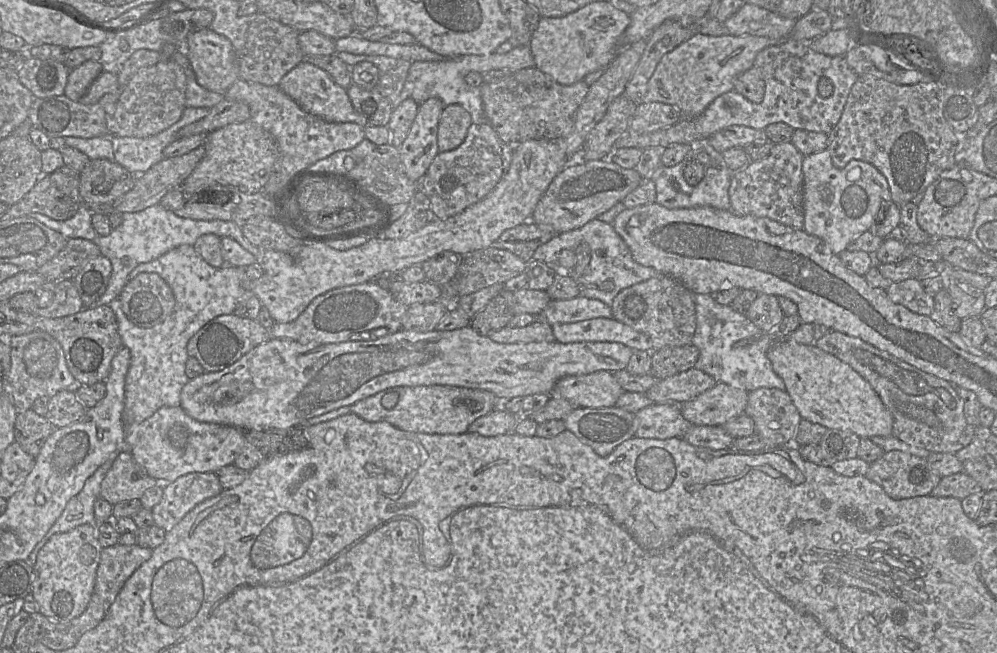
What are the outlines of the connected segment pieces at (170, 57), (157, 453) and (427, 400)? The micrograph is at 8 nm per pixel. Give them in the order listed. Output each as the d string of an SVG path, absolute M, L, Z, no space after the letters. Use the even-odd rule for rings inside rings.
M166 43L160 50L161 59L155 65L140 69L130 79L121 93L113 111L107 114L108 136L147 137L160 133L176 123L182 116L185 105L186 75L189 60L176 43Z
M162 407L138 426L138 442L129 452L135 462L159 483L171 483L194 472L214 472L234 464L246 446L244 433L239 429L214 423L199 422L180 407Z
M401 386L380 391L351 405L351 412L368 422L386 421L398 429L426 434L463 434L479 417L497 408L498 398L487 390L456 386ZM388 391L398 393L398 402L392 409L382 406L381 400Z

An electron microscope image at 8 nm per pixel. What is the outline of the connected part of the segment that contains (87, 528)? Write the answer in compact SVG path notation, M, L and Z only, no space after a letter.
M83 524L72 531L54 534L39 550L33 566L32 595L39 604L39 612L51 621L68 621L80 616L87 608L96 582L101 546L96 524Z

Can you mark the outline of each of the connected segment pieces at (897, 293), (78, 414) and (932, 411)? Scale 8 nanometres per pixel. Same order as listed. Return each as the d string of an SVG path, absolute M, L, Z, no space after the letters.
M918 279L892 282L886 290L889 299L913 313L930 316L934 307L934 297L927 294Z
M62 390L50 399L45 417L55 428L62 428L80 421L86 411L73 390Z
M829 331L815 345L851 366L871 385L892 414L892 436L897 439L931 453L952 454L975 439L976 428L967 423L964 402L949 382L841 332Z

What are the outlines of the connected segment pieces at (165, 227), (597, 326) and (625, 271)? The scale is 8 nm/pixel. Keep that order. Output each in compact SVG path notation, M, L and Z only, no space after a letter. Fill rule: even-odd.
M160 203L138 212L125 212L122 214L122 218L121 225L112 229L109 235L97 235L93 241L100 248L101 254L106 256L112 265L112 274L107 289L95 304L95 307L108 305L114 299L118 298L127 283L128 275L139 264L153 261L181 245L193 246L196 240L205 234L215 234L218 237L230 237L239 242L257 260L262 255L262 250L244 237L241 225L233 221L184 218L177 216L173 211L166 209Z
M593 318L575 323L555 324L552 327L557 342L617 342L632 350L652 352L650 339L630 326L612 318Z
M598 218L589 221L580 228L556 234L548 242L539 246L531 259L556 267L558 253L564 249L575 250L580 243L587 243L590 247L590 262L579 280L579 284L582 286L580 295L584 297L600 300L611 307L613 299L623 289L660 275L655 269L638 264L633 259L631 251L624 240L613 228L613 225ZM606 281L614 283L614 288L610 292L598 289L598 286Z

